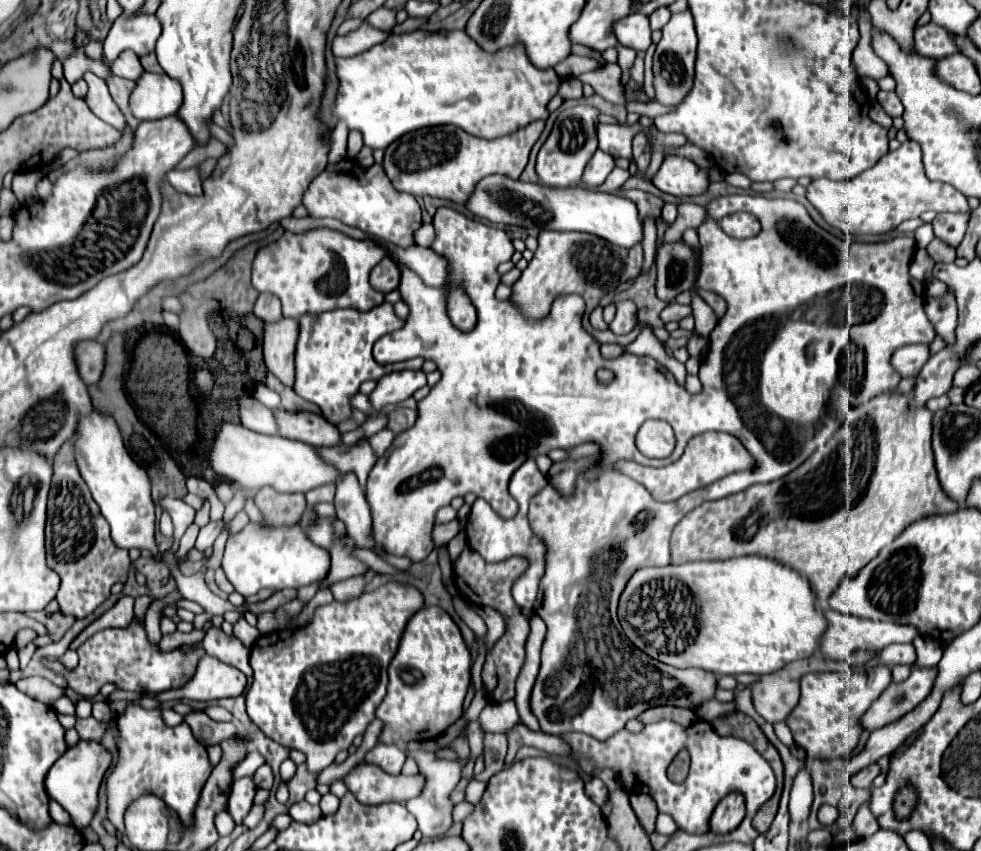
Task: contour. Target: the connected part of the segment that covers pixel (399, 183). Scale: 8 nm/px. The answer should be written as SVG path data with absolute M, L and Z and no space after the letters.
M536 121L530 123L526 129L518 129L512 135L488 141L472 137L454 125L424 127L402 135L386 149L384 171L398 191L406 191L414 197L430 195L454 203L464 203L474 191L474 185L486 175L502 173L512 179L518 179L528 163L530 149L538 141L542 129L544 121Z

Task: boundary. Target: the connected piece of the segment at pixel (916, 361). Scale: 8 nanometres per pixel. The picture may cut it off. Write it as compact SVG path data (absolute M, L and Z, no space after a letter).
M916 343L898 349L892 357L892 365L902 377L910 377L910 375L918 375L928 359L930 359L930 345Z

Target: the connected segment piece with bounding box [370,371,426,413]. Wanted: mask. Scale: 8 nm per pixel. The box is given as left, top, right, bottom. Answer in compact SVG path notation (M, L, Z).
M394 371L392 375L384 375L378 381L376 389L370 393L370 403L376 413L380 413L386 405L400 403L408 399L416 389L426 385L426 375L422 371Z

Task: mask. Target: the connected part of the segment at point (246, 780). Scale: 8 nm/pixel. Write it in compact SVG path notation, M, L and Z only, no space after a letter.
M240 777L234 783L232 793L230 793L230 801L228 801L228 811L230 811L232 819L236 821L236 825L242 825L244 817L250 813L256 789L258 787L252 777Z

